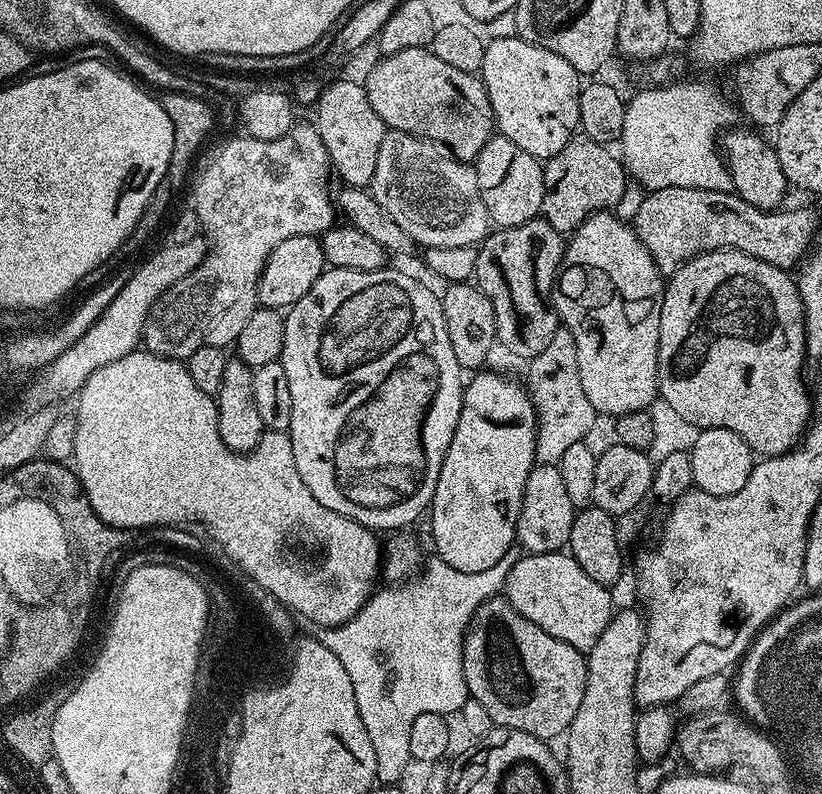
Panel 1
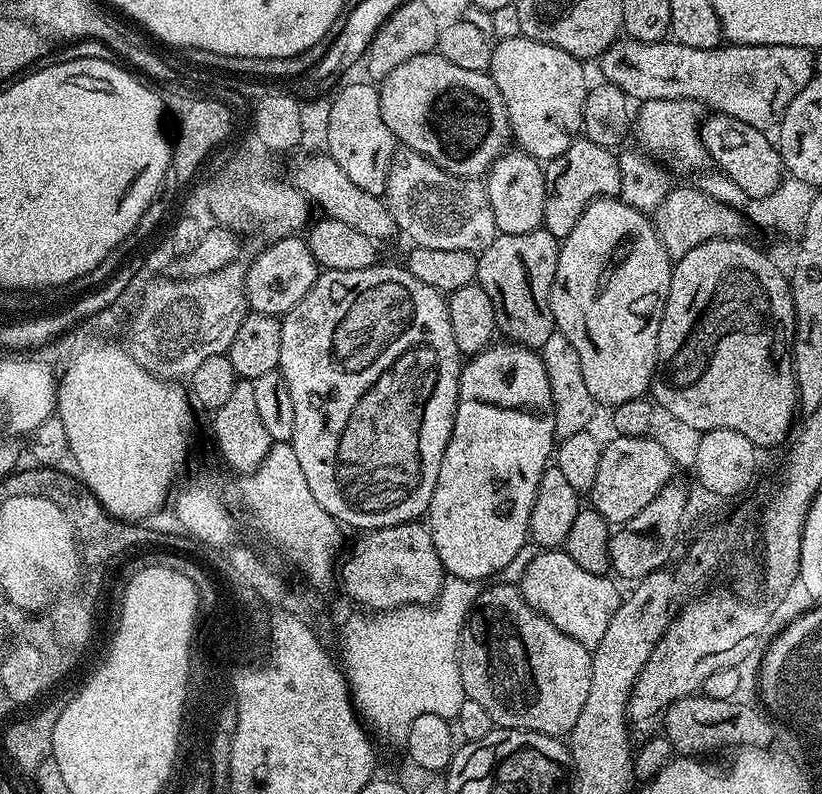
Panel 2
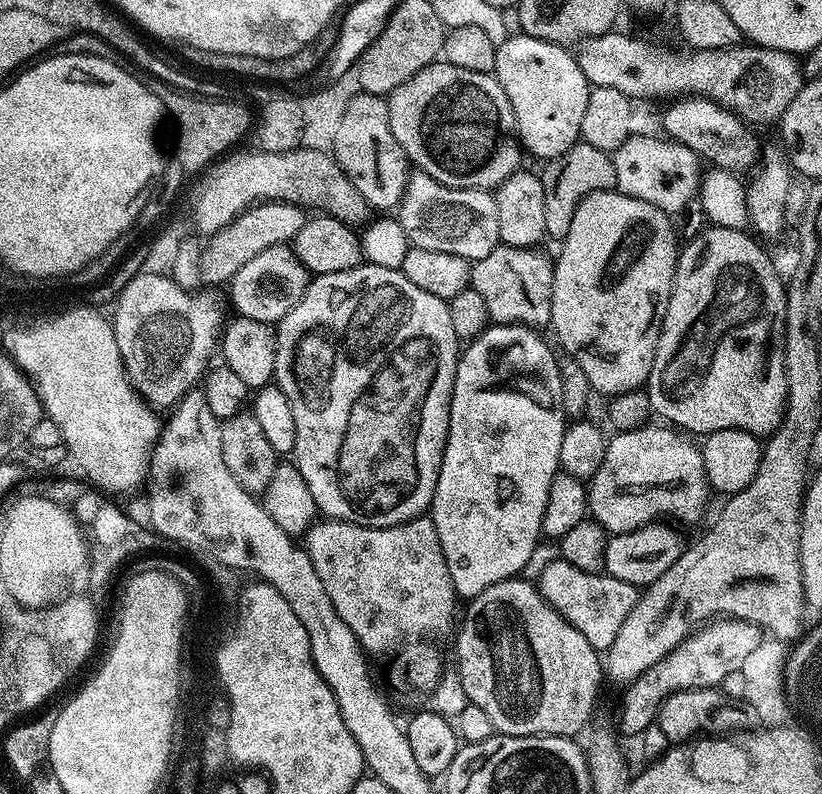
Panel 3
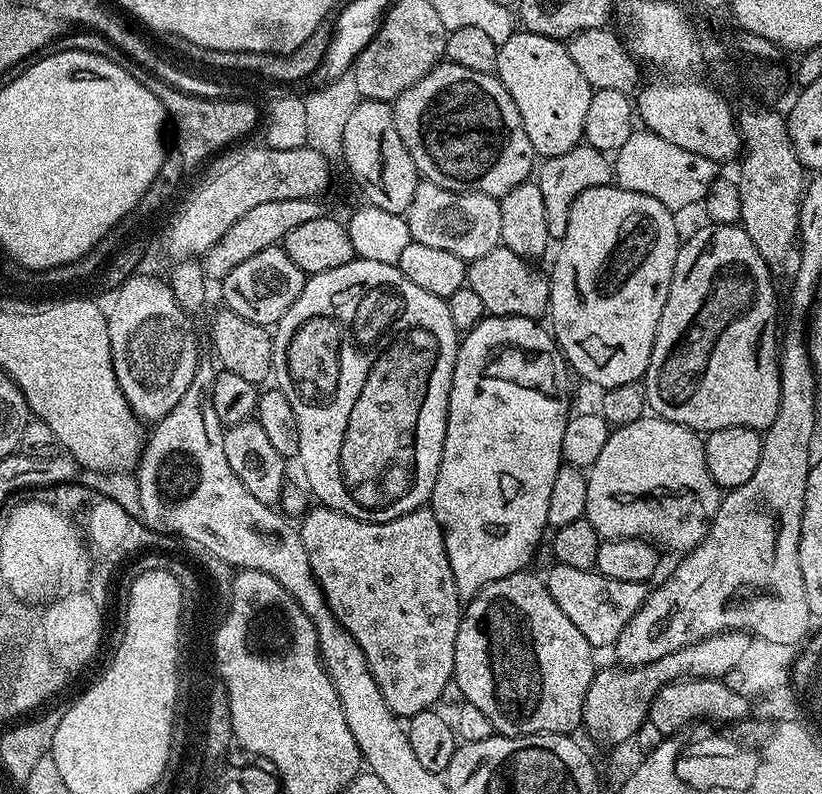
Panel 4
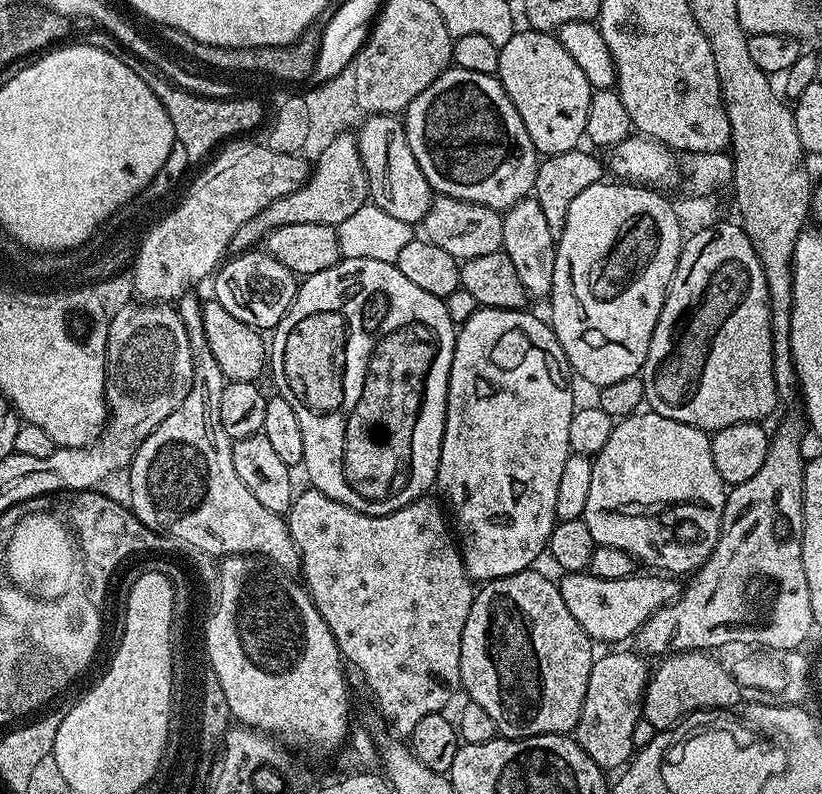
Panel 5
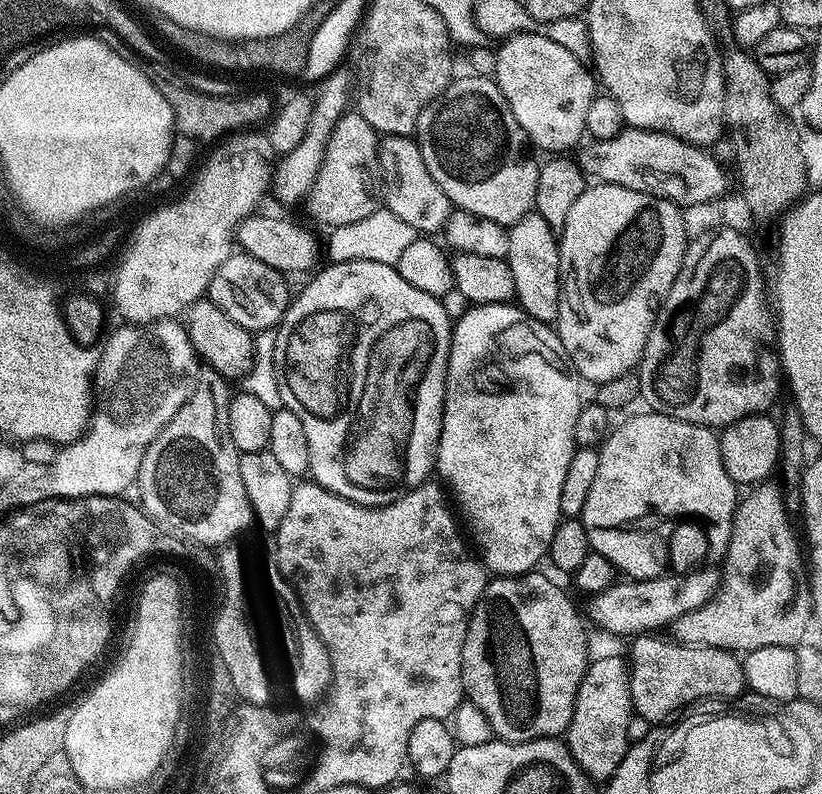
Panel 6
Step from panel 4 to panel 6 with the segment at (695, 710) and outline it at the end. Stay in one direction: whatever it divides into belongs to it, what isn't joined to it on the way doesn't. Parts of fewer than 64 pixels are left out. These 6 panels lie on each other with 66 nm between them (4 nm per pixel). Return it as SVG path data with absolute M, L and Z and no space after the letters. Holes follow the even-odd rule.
M641 634L631 641L630 690L635 715L648 719L653 726L660 726L679 708L684 710L697 702L727 702L745 695L742 660L737 653L726 648L681 644L660 636L663 635Z

